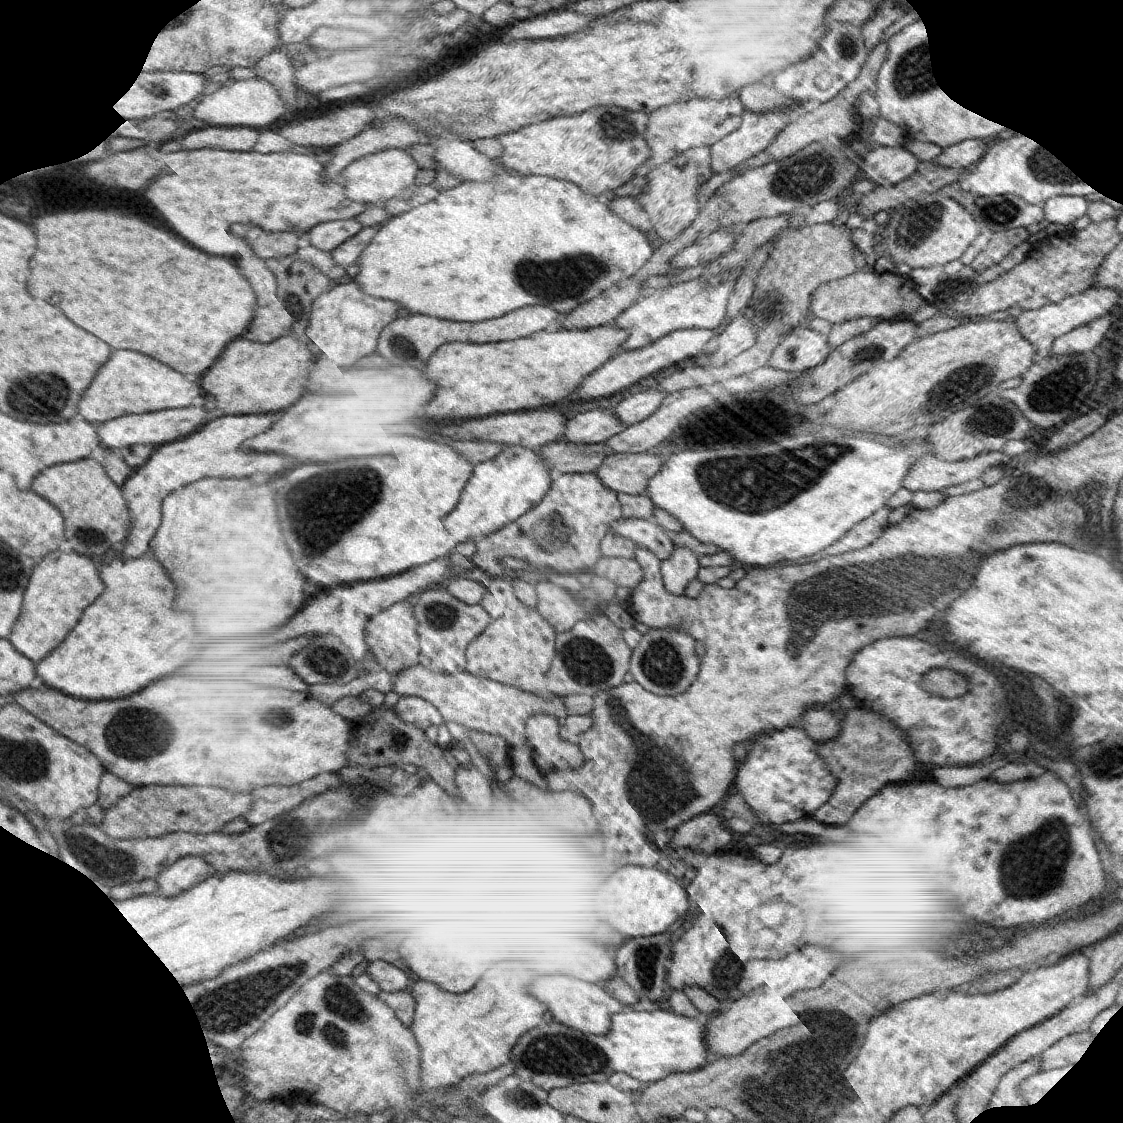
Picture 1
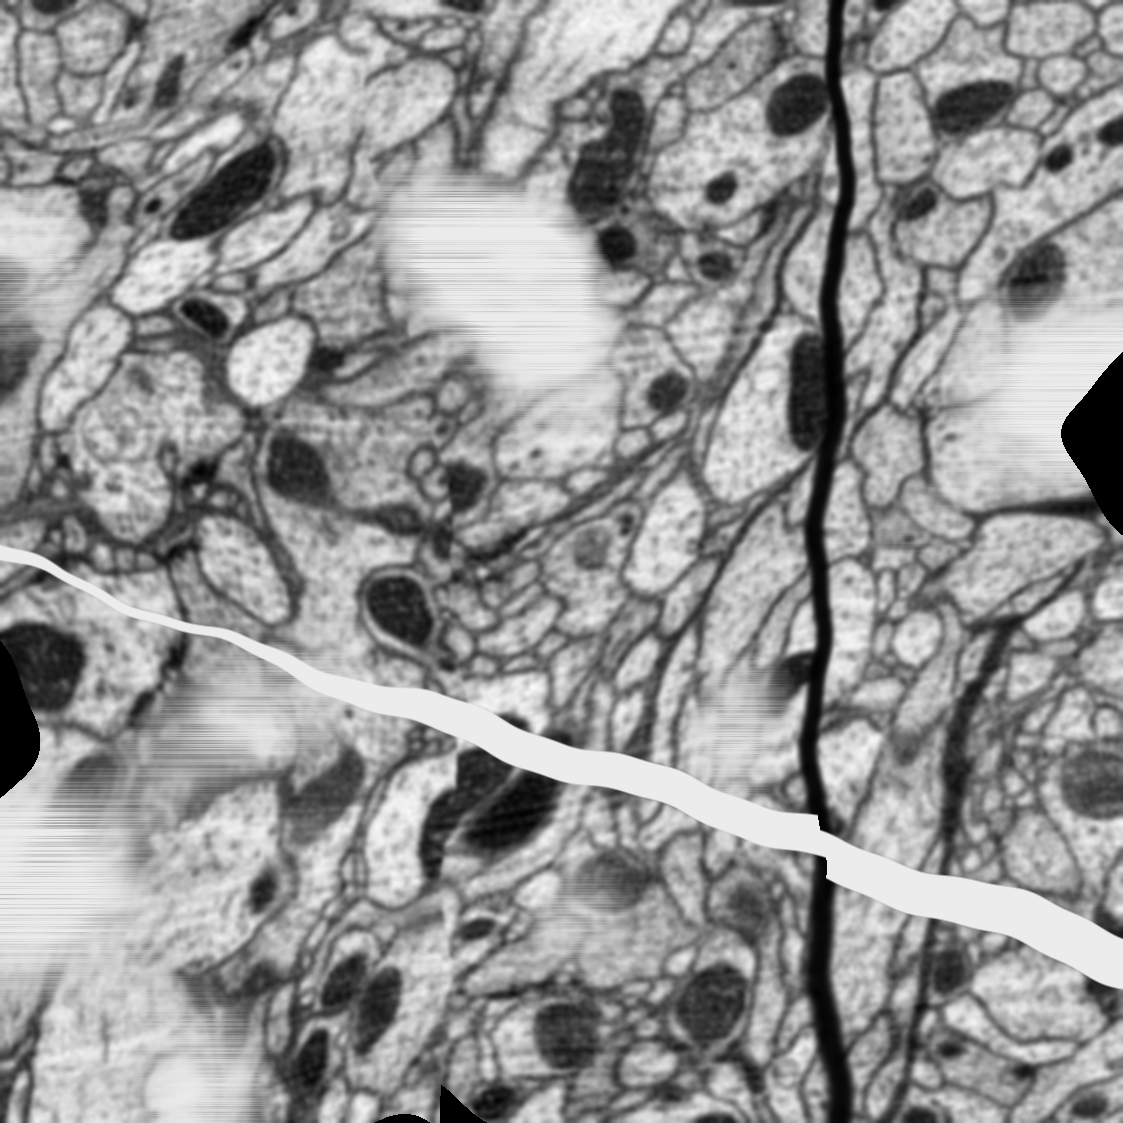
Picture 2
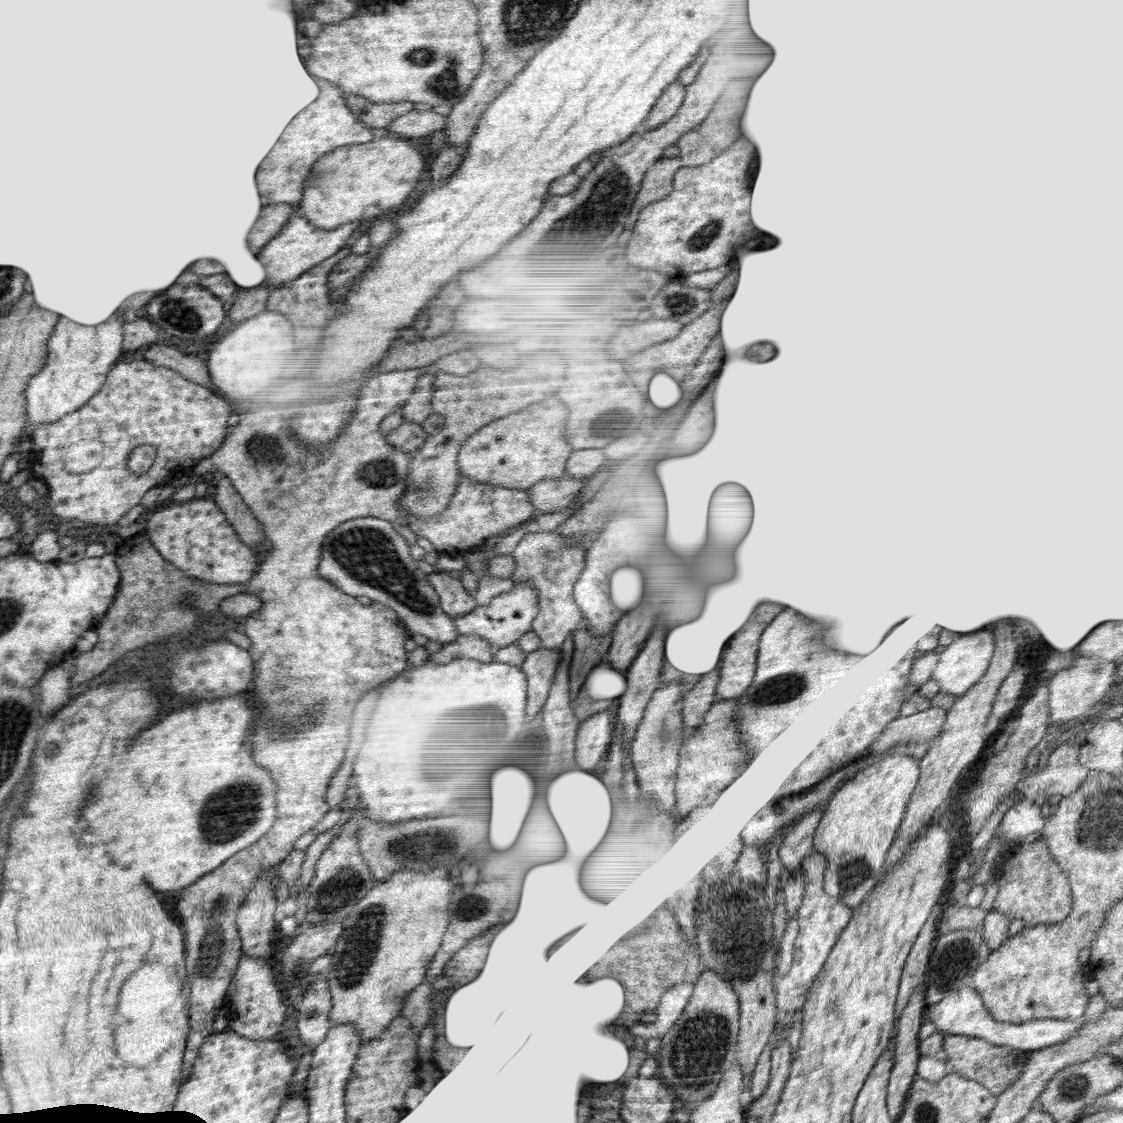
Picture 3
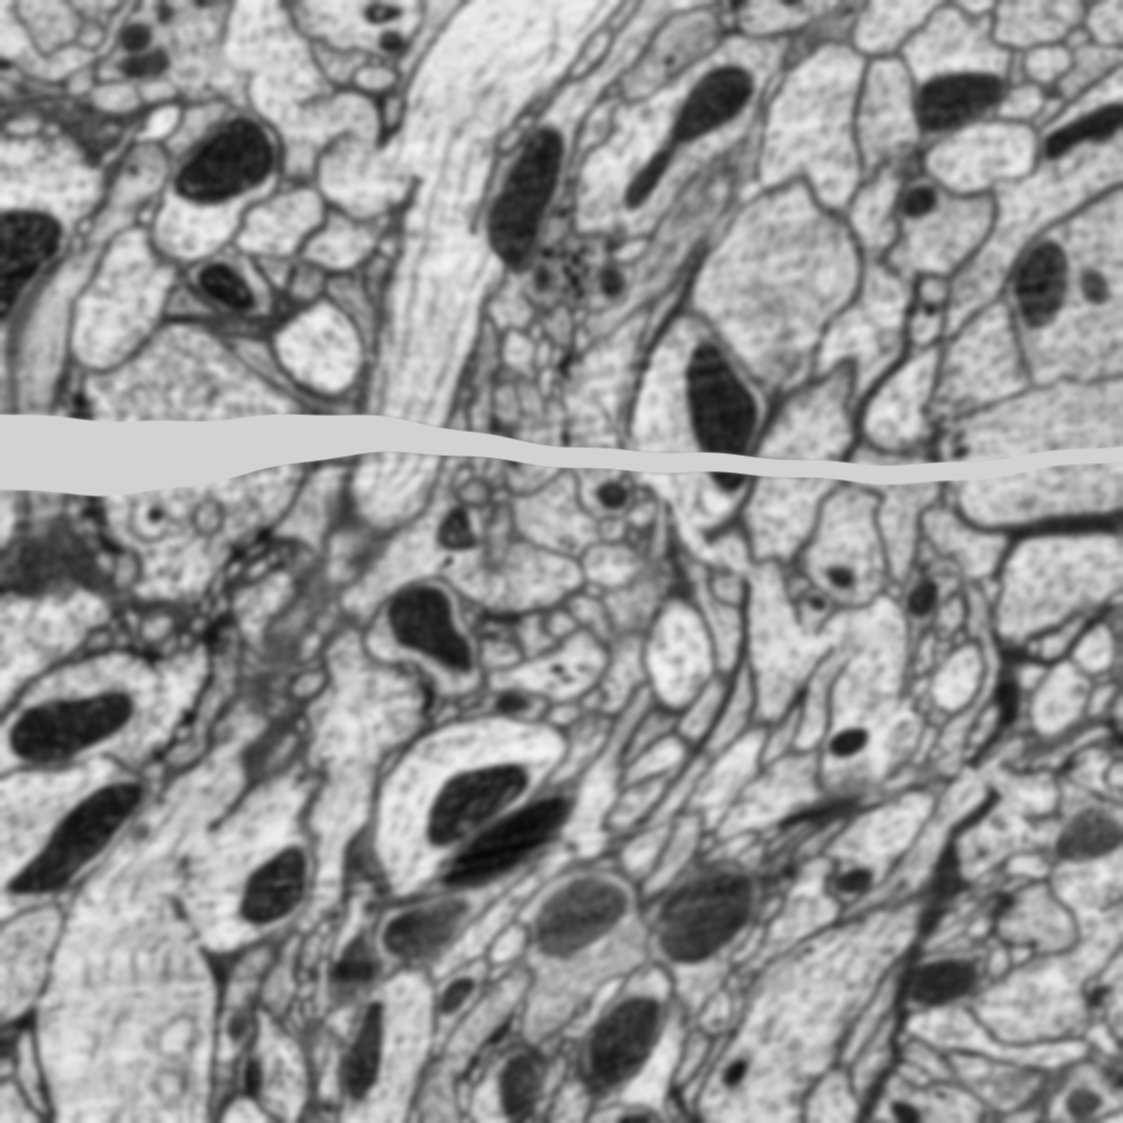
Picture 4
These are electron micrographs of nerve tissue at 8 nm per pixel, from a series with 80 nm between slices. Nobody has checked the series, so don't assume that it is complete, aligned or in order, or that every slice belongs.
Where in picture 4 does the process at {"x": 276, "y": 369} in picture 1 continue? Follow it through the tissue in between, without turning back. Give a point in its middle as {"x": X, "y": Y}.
{"x": 906, "y": 490}

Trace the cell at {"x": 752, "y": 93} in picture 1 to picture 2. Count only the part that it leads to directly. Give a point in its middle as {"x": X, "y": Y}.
{"x": 804, "y": 1012}

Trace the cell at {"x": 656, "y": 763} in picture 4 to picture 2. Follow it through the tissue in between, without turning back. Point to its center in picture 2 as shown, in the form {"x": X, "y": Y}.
{"x": 640, "y": 663}

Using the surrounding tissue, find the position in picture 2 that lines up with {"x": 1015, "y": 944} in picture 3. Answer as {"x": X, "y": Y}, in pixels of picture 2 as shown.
{"x": 1015, "y": 959}

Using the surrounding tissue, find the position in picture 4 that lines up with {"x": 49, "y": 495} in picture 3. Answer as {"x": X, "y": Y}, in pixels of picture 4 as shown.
{"x": 128, "y": 573}

